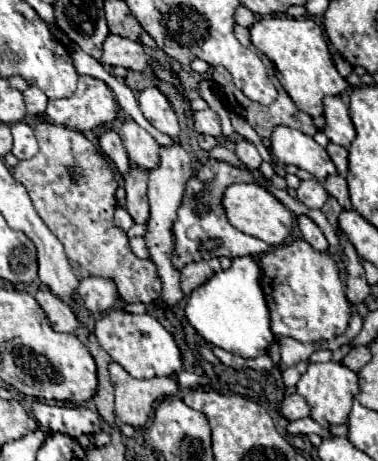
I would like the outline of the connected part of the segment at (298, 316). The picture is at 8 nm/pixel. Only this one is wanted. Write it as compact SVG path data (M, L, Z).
M293 238L291 242L283 242L261 254L257 262L261 268L261 288L271 314L271 332L275 336L291 336L299 342L315 342L323 338L331 340L343 334L351 318L351 304L345 298L337 262L329 252L315 252L303 238Z

